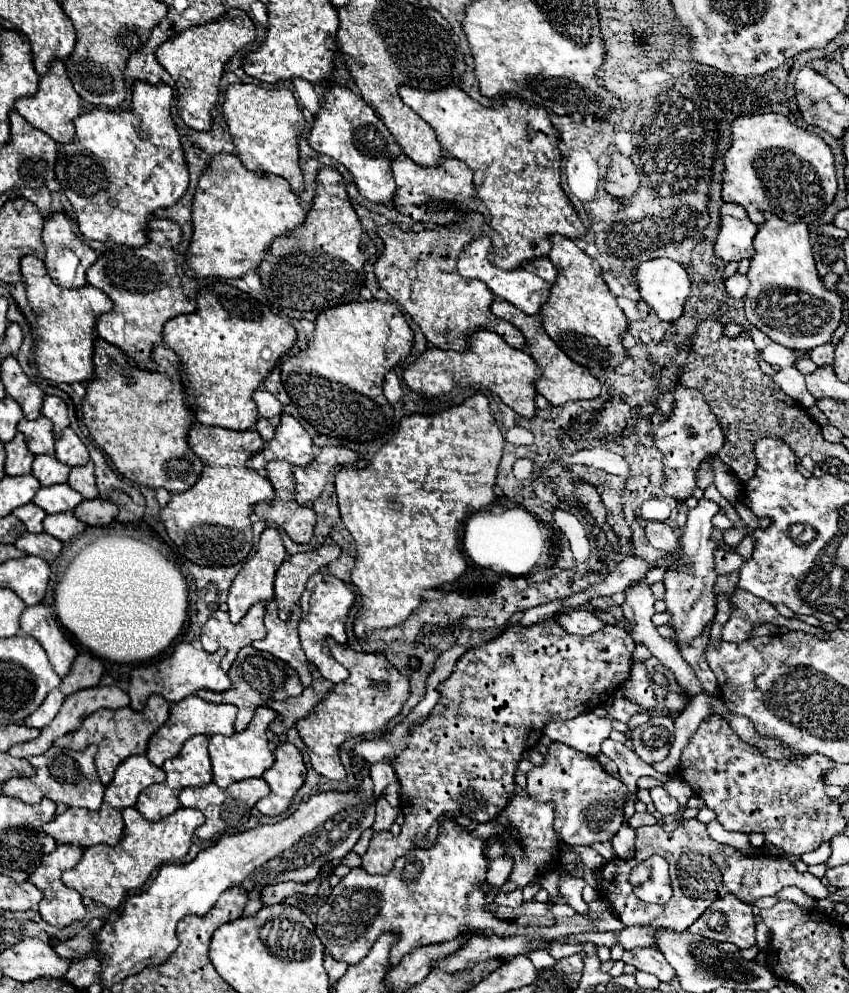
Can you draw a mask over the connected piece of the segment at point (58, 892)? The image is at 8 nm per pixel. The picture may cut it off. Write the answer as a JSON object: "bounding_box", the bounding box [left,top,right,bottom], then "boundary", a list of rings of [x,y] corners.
{"bounding_box":[30,845,86,929],"boundary":[[[58,845],[50,855],[46,855],[46,857],[42,859],[42,865],[30,875],[30,881],[44,893],[44,899],[40,901],[40,915],[42,915],[42,919],[44,919],[46,923],[58,927],[58,929],[64,929],[64,927],[72,925],[74,921],[84,919],[84,915],[86,915],[86,909],[84,909],[84,905],[82,905],[80,893],[74,891],[74,889],[68,889],[68,887],[62,883],[62,879],[60,879],[66,869],[72,869],[72,867],[80,861],[82,853],[84,853],[84,851],[82,851],[82,847],[78,847],[78,845]]]}

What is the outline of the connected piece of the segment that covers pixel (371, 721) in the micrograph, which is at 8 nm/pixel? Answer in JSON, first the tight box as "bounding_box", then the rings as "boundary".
{"bounding_box":[296,639,410,781],"boundary":[[[334,639],[328,641],[328,647],[334,659],[348,669],[350,677],[342,683],[336,683],[326,695],[326,701],[322,701],[322,705],[318,705],[318,709],[314,709],[310,717],[298,721],[296,729],[304,745],[308,747],[308,757],[312,767],[326,779],[342,781],[344,767],[340,763],[338,747],[348,737],[372,731],[384,731],[388,721],[396,717],[402,705],[406,703],[410,685],[408,679],[382,653],[356,653],[348,645],[336,643]]]}

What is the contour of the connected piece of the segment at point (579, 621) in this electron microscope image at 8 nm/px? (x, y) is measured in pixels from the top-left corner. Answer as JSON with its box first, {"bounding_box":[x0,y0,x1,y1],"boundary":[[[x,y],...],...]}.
{"bounding_box":[554,611,606,635],"boundary":[[[566,611],[566,613],[558,613],[554,619],[566,633],[572,635],[590,635],[600,631],[606,623],[596,619],[596,615],[592,611]]]}

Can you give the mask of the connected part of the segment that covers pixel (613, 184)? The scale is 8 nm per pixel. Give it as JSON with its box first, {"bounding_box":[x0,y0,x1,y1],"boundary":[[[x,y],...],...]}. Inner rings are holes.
{"bounding_box":[604,153,638,197],"boundary":[[[614,153],[606,171],[604,189],[614,197],[630,197],[638,191],[638,173],[632,161],[620,153]]]}

